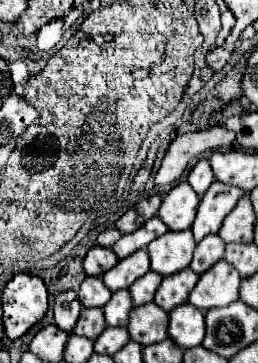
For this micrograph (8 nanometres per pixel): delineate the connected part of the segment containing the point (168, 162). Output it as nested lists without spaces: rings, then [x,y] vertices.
[[[209,127],[205,131],[183,133],[175,137],[161,161],[161,167],[155,175],[155,183],[157,185],[175,183],[183,175],[191,159],[207,151],[215,151],[223,147],[227,149],[229,145],[233,145],[233,141],[235,141],[235,133],[227,131],[225,127]]]

